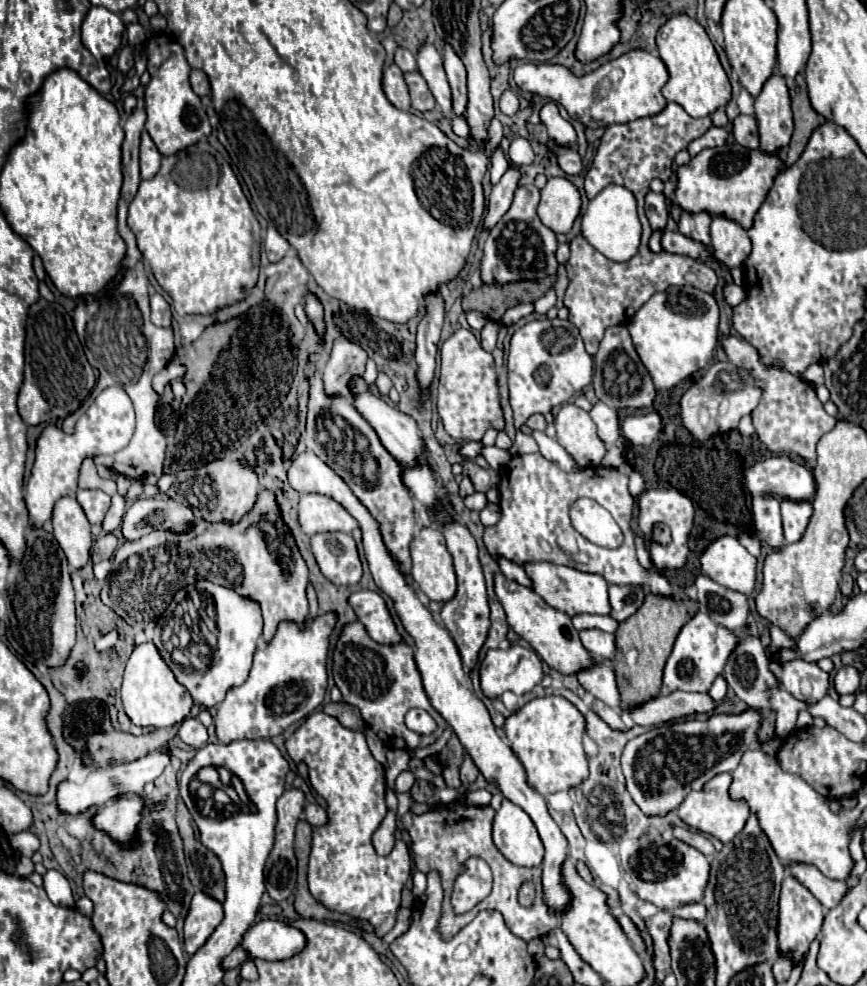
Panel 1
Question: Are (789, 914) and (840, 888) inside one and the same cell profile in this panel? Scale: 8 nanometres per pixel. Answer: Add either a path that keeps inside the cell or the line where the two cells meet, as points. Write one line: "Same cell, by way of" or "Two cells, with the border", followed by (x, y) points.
Two cells, with the border (788, 873), (802, 883), (826, 911)

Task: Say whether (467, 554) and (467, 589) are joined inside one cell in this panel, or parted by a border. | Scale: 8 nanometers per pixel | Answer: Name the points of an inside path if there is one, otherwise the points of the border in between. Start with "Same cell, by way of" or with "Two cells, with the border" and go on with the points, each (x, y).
Same cell, by way of (475, 570), (468, 586)

